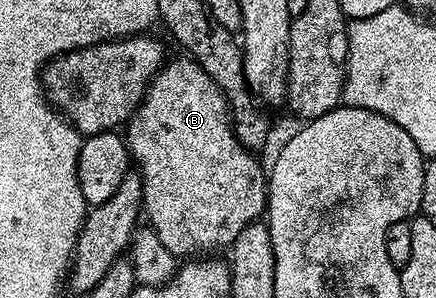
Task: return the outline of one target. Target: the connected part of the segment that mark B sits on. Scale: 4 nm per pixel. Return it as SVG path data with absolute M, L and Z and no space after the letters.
M186 55L181 56L176 58L175 61L173 59L167 60L164 68L146 86L146 95L143 97L141 105L124 126L124 140L127 149L130 150L131 162L136 166L136 171L142 177L142 207L145 220L150 220L147 221L149 228L153 229L154 234L160 239L160 243L164 243L164 247L168 247L168 251L174 254L175 258L190 259L195 255L213 254L210 253L213 249L223 248L222 250L225 250L234 244L236 235L240 235L240 231L244 231L246 225L251 225L265 214L268 196L268 173L264 165L262 169L261 163L254 158L257 156L235 139L225 92L193 59Z

